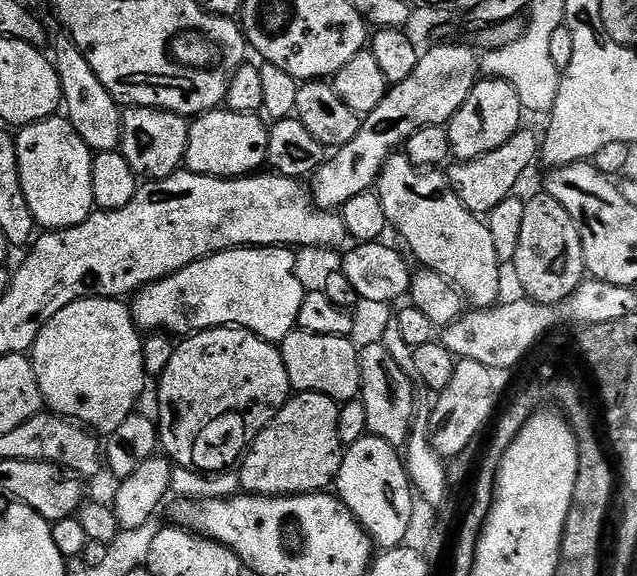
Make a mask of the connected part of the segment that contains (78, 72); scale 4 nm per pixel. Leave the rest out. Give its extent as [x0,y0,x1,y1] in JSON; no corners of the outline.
[52,35,123,153]

